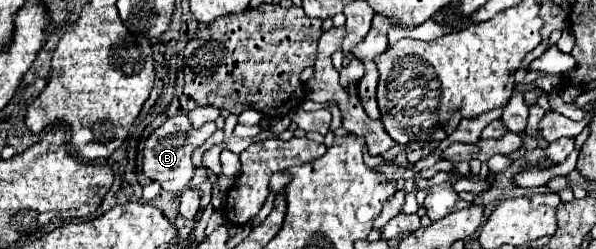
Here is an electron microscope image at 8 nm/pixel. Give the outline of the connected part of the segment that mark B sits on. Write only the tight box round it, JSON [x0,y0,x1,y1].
[143,115,215,191]

